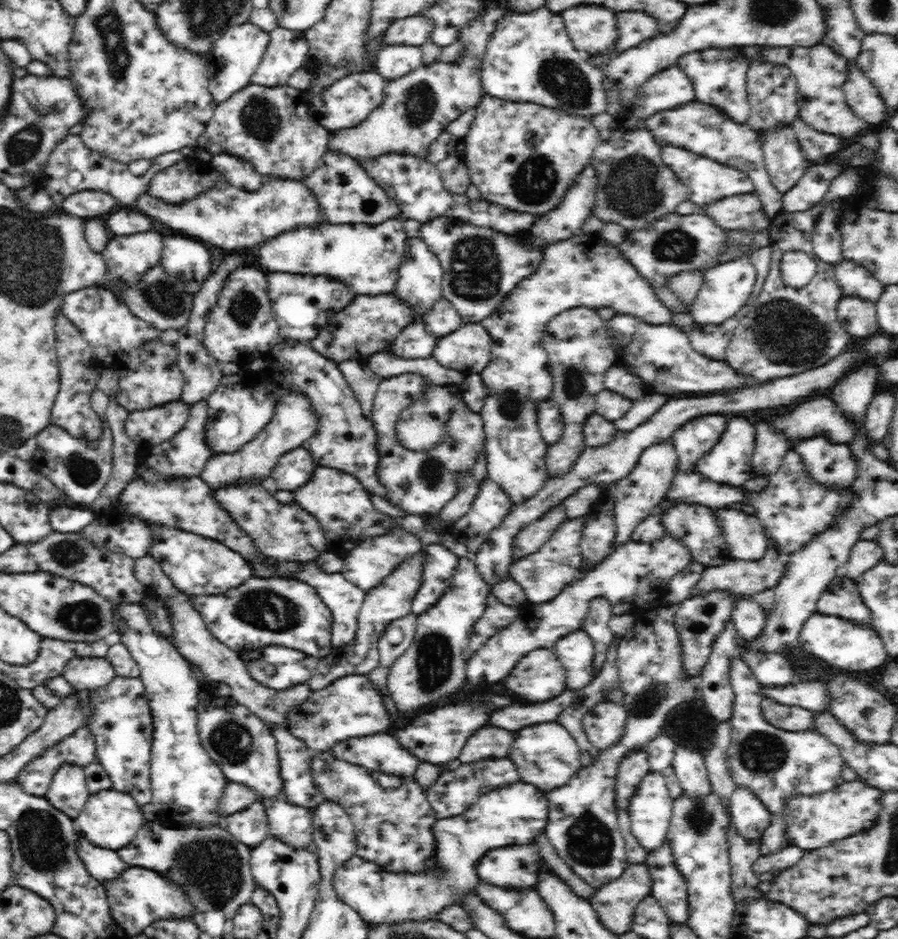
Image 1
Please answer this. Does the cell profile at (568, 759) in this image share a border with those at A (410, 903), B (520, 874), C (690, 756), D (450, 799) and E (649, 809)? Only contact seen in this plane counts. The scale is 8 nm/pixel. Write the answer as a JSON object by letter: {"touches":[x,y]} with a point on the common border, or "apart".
{"A":{"touches":[533,785]},"B":"apart","C":"apart","D":{"touches":[515,767]},"E":"apart"}

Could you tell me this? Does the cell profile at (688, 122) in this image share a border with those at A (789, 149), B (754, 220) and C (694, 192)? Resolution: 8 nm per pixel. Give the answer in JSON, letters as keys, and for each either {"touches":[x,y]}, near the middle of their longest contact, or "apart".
{"A":{"touches":[765,167]},"B":{"touches":[762,205]},"C":{"touches":[714,160]}}

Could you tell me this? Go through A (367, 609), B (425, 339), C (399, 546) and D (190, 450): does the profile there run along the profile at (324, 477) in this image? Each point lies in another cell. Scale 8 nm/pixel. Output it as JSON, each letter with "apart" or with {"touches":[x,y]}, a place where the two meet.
{"A":"apart","B":"apart","C":{"touches":[388,531]},"D":"apart"}

